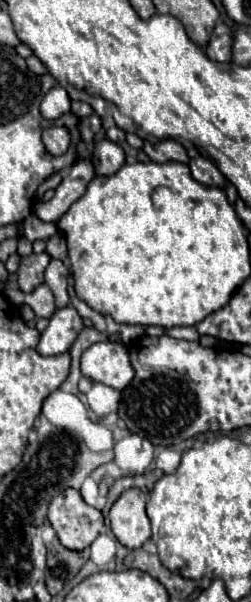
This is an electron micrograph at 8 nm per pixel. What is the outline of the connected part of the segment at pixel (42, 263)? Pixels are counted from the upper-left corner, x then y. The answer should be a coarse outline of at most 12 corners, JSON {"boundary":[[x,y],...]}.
{"boundary":[[47,254],[21,258],[19,288],[31,292],[43,284]]}

